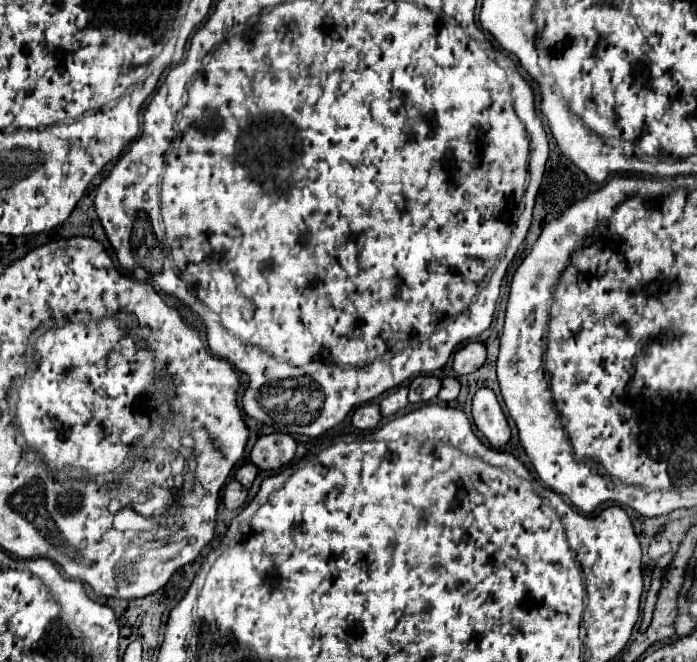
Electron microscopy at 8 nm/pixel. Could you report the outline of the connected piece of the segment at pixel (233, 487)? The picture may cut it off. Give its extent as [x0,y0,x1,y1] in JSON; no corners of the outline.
[222,481,248,509]

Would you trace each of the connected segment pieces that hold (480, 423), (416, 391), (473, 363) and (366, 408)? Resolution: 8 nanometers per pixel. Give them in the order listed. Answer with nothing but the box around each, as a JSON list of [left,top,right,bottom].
[[472,387,510,449],[410,375,442,403],[452,341,486,375],[352,401,382,429]]

